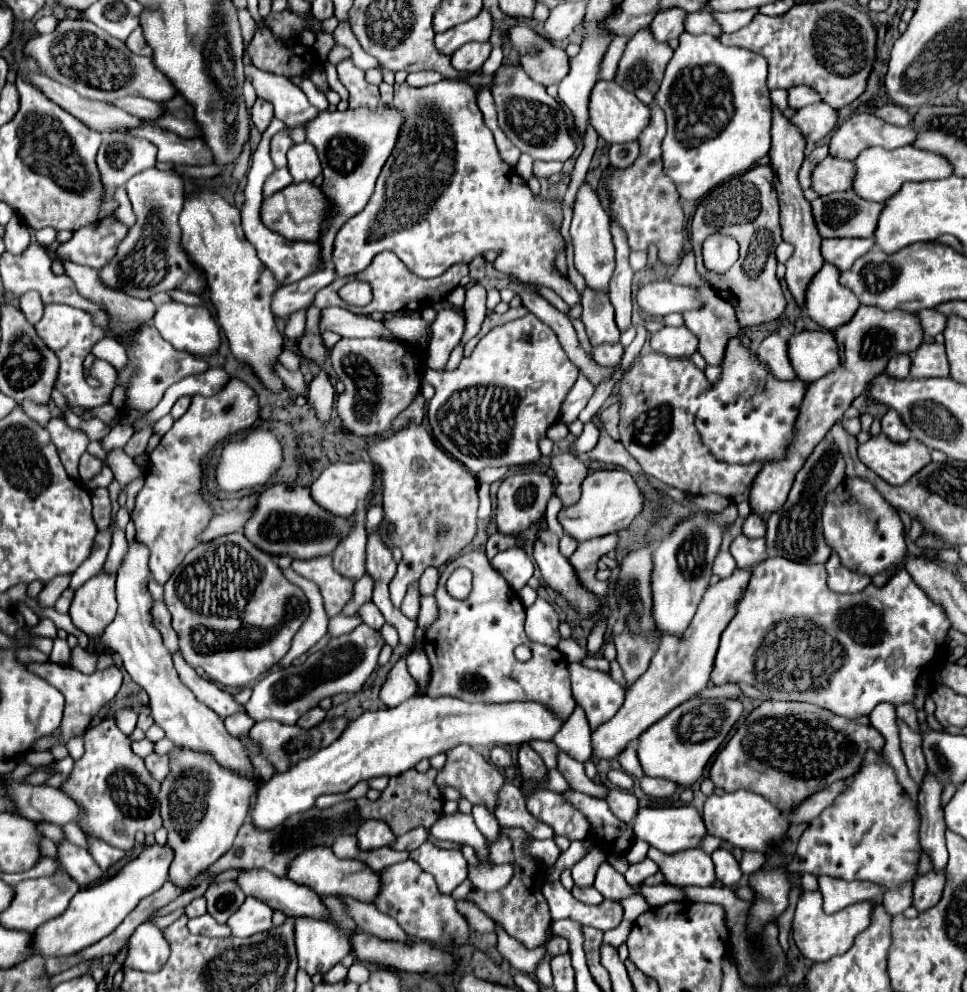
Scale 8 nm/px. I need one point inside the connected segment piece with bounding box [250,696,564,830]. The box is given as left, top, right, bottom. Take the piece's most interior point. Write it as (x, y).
(389, 741)

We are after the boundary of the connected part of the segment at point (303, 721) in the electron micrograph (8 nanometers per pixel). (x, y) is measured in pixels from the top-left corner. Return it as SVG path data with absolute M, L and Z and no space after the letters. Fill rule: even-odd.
M316 706L316 708L308 710L304 716L300 716L300 720L296 722L296 726L304 728L304 730L314 728L314 726L318 726L318 724L324 720L324 716L326 716L326 712L324 712L320 706Z

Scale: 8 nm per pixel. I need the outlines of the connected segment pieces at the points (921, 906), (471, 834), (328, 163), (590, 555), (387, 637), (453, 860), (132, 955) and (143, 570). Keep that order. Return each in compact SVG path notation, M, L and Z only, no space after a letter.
M932 870L924 876L920 876L914 882L914 902L912 902L912 906L918 908L920 912L926 910L926 908L936 906L942 898L944 886L946 886L944 870Z
M462 812L444 814L444 818L440 818L430 828L430 834L438 840L450 840L450 842L456 842L456 844L470 844L478 852L480 862L488 864L486 838L476 828L472 814L462 814Z
M378 106L376 110L358 108L346 112L320 112L318 118L304 126L308 134L308 142L316 148L318 158L324 168L324 184L322 190L326 198L334 204L334 214L328 222L324 222L324 236L320 238L320 246L324 250L324 262L332 258L332 244L334 236L344 224L344 220L352 218L368 204L374 184L380 176L382 166L386 164L402 128L402 112L390 106Z
M602 536L602 538L592 538L588 542L578 544L576 552L568 558L568 562L572 564L578 582L590 590L594 596L605 596L608 593L608 582L602 582L594 578L596 574L596 562L600 560L600 556L608 554L610 550L614 550L618 544L618 536Z
M385 623L384 626L381 628L380 633L384 641L392 648L395 648L399 644L398 633L392 625Z
M430 842L410 852L410 858L420 864L420 868L436 878L438 890L450 894L468 876L468 864L460 850L442 850Z
M146 922L136 928L128 942L128 958L124 966L142 970L142 972L158 972L170 956L170 946L160 928Z
M134 542L130 544L126 560L116 576L118 614L114 622L104 630L100 642L120 654L126 672L132 676L136 684L140 684L148 692L154 722L166 732L166 736L176 746L182 746L186 750L196 750L200 754L210 754L220 766L228 770L254 774L246 746L238 738L230 736L228 730L224 728L222 718L214 710L208 710L208 706L200 704L198 698L180 682L172 666L172 656L168 650L164 650L160 632L152 626L152 614L150 614L152 596L148 592L148 576L150 576L148 548L140 546L140 542Z

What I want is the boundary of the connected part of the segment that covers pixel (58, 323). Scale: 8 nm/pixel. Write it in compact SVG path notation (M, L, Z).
M48 304L44 308L44 316L40 322L36 322L36 332L44 338L44 342L58 354L60 358L60 374L56 380L56 388L68 398L70 406L84 406L84 408L96 408L110 402L110 394L116 386L116 370L108 362L94 364L94 376L100 380L100 388L86 386L86 378L82 374L82 362L90 354L92 346L106 336L104 330L92 324L92 318L76 308L64 306L64 304Z

